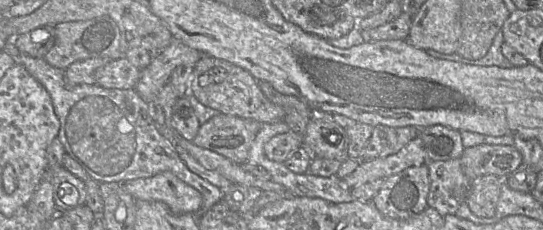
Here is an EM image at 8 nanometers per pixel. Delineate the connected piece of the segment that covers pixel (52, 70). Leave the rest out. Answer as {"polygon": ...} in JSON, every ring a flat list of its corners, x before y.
{"polygon":[[19,56,19,63,49,93,60,121,58,137,65,151,76,160,97,183,147,178,171,172,202,195,201,213,210,210,223,198,223,191,193,173,172,144,156,126,152,106,134,89,108,89,97,84,80,84,67,88,65,70,49,65,44,58]]}

